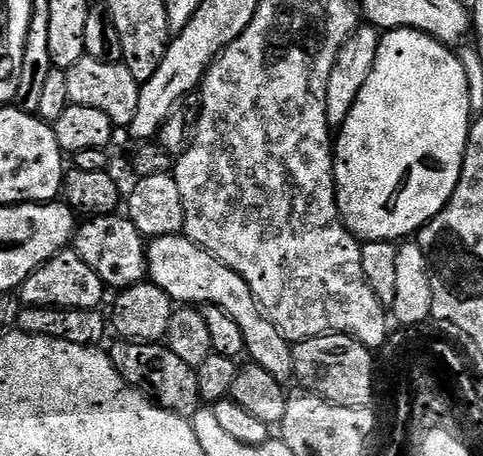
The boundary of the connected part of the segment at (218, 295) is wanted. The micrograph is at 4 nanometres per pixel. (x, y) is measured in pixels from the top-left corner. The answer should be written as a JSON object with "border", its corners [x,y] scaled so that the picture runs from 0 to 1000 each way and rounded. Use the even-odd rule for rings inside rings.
{"border":[[[383,513],[323,520],[302,535],[302,586],[308,618],[319,621],[369,669],[433,669],[464,678],[497,713],[505,730],[509,779],[516,794],[538,800],[538,809],[563,818],[571,836],[588,844],[609,831],[609,765],[598,743],[590,743],[563,713],[563,704],[534,671],[522,634],[472,581],[464,581],[439,555],[406,537]]]}

